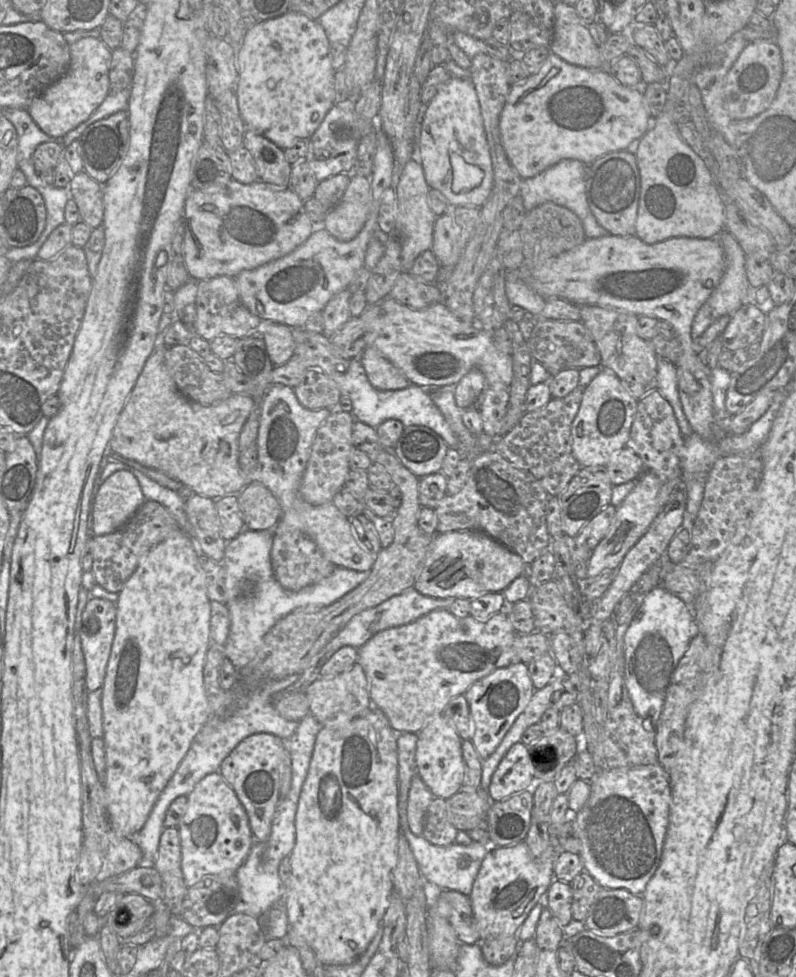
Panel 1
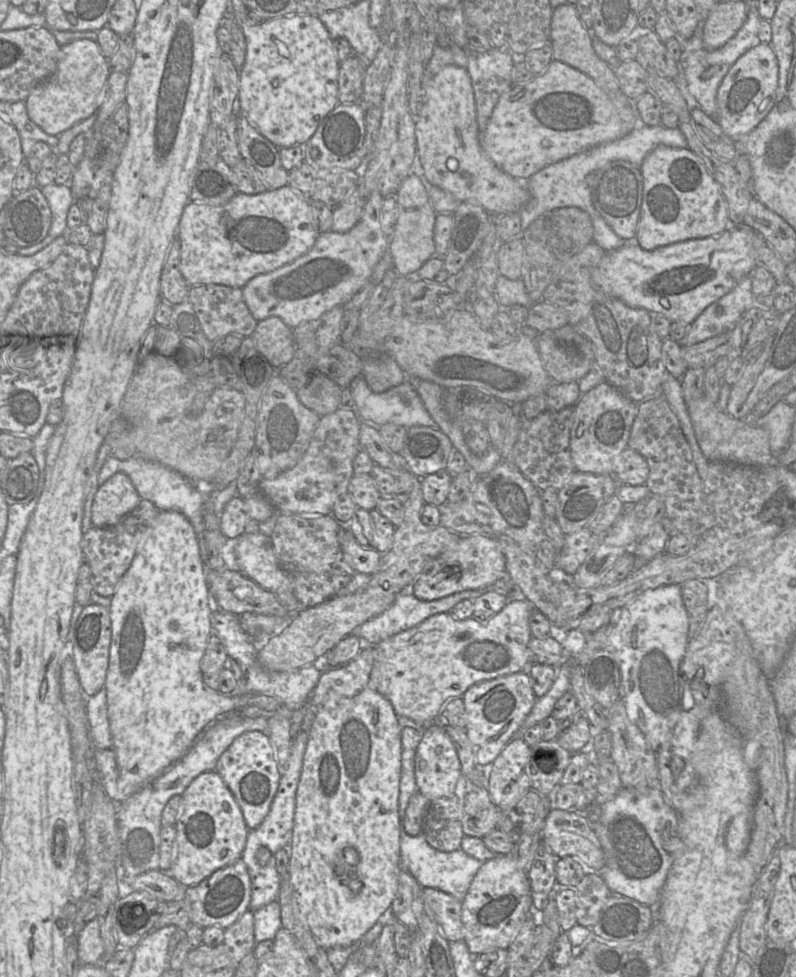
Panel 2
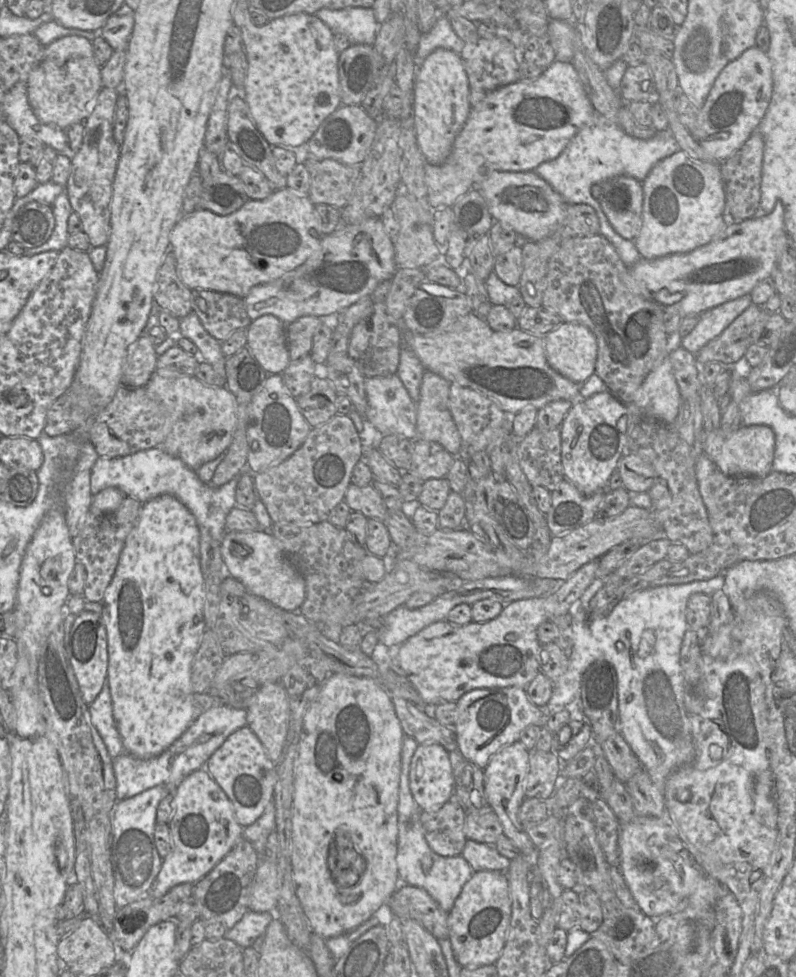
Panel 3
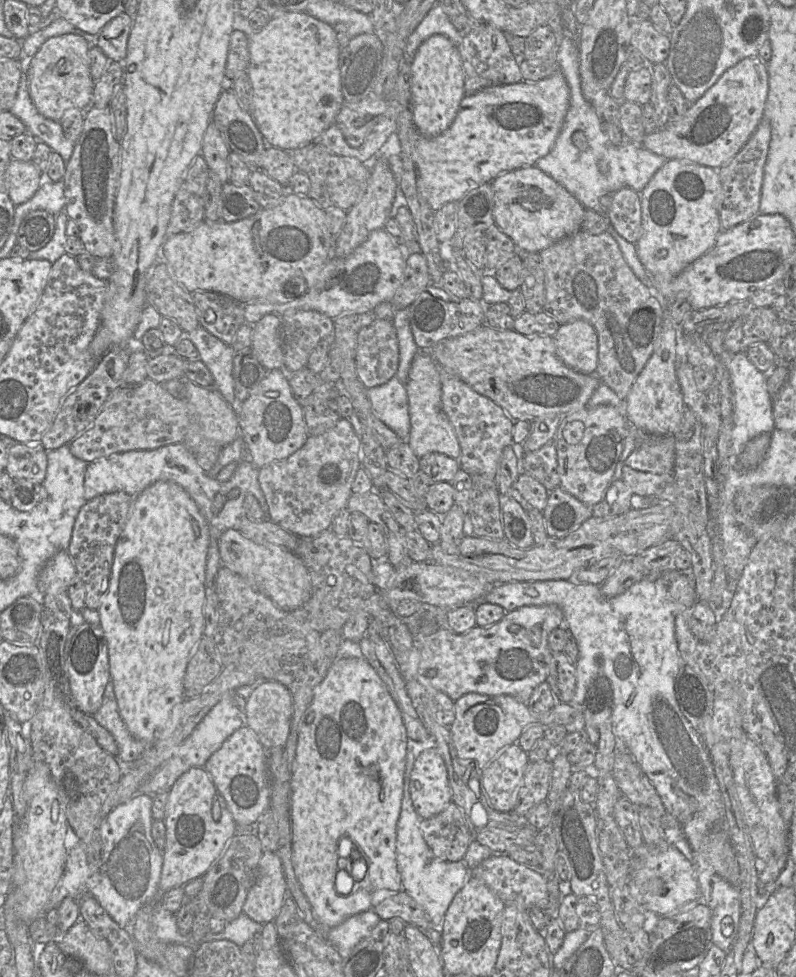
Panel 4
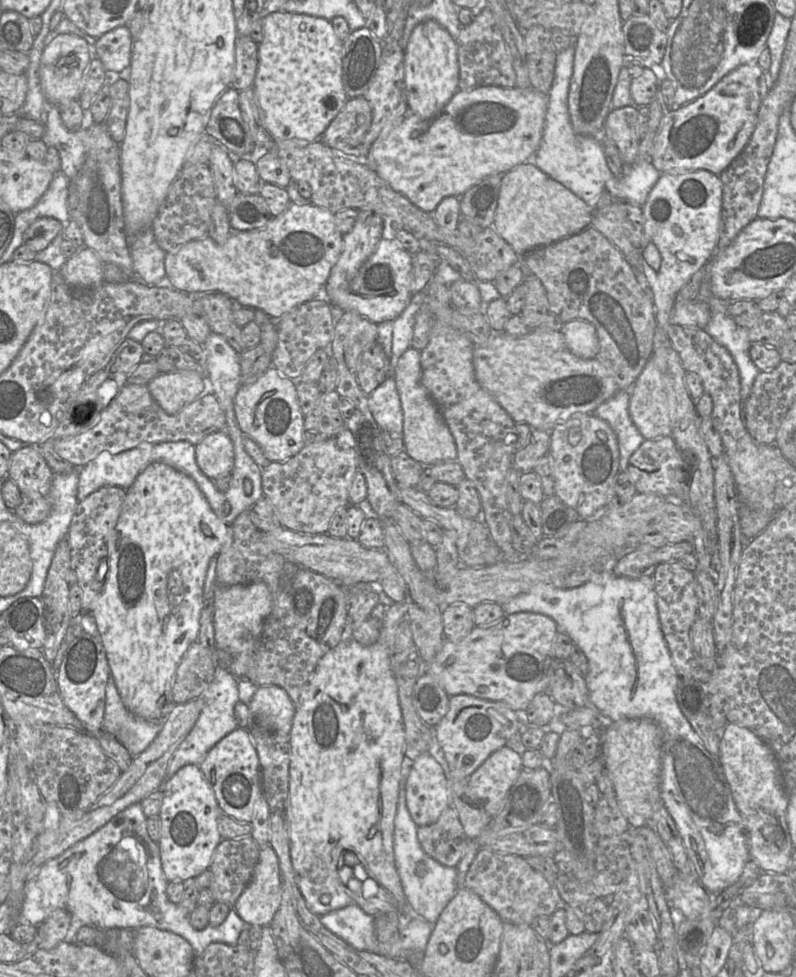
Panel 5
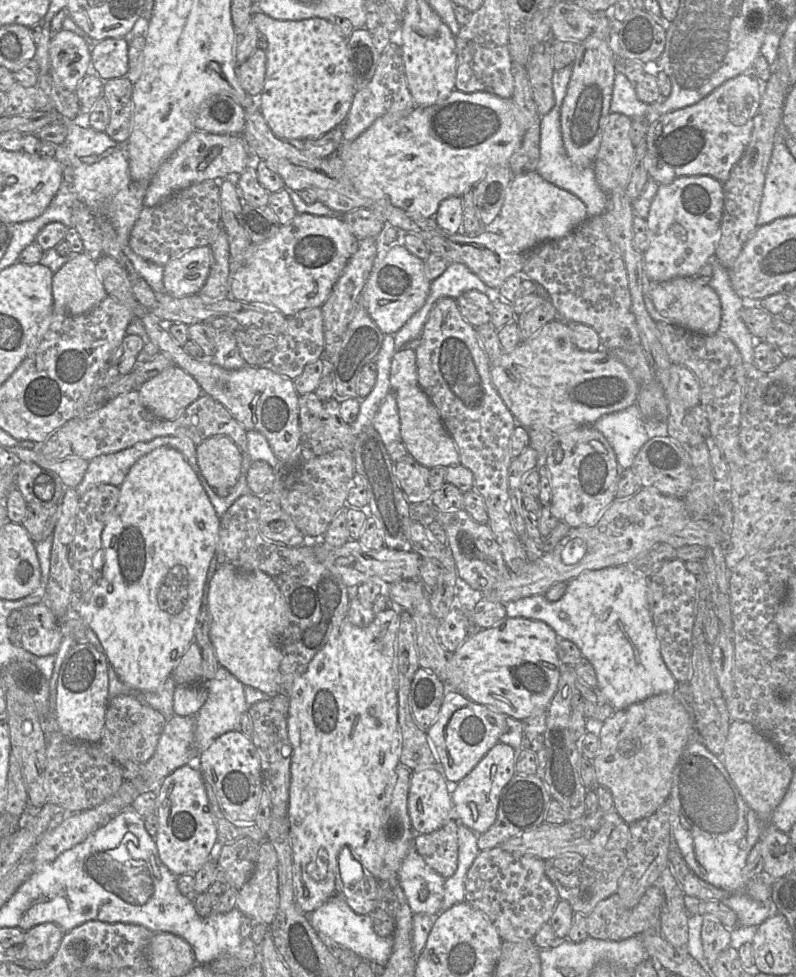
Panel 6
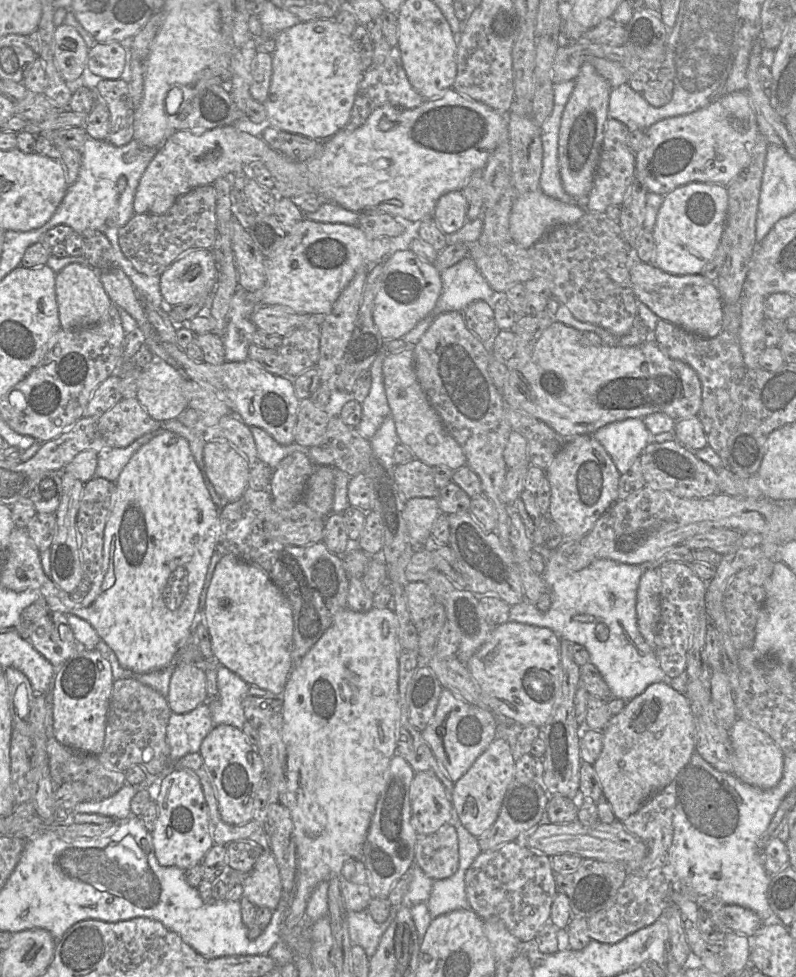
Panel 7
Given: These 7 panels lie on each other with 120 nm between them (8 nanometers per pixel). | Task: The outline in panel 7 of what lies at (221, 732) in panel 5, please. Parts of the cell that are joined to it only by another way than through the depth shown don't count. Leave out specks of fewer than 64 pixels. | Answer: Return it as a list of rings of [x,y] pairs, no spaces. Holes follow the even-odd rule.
[[[223,665],[217,670],[218,695],[206,702],[211,711],[213,725],[231,725],[242,730],[247,721],[242,700],[248,695],[249,684]]]

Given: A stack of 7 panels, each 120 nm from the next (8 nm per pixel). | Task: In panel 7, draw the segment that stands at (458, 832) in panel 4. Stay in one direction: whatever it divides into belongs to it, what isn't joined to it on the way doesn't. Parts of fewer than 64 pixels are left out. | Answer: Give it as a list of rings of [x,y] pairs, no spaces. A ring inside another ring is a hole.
[[[452,825],[427,836],[418,836],[415,863],[432,880],[451,877],[459,867],[458,838]]]

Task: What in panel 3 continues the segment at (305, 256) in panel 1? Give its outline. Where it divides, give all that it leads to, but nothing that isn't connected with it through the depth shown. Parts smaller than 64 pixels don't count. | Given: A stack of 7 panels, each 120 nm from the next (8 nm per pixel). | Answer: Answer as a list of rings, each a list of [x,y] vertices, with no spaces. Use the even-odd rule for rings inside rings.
[[[369,218],[357,225],[341,224],[331,234],[323,236],[320,250],[303,265],[278,280],[253,286],[244,298],[246,310],[252,321],[266,314],[276,316],[285,324],[308,315],[334,318],[337,313],[359,299],[371,296],[382,281],[392,280],[397,269],[394,243],[385,232],[381,218]]]

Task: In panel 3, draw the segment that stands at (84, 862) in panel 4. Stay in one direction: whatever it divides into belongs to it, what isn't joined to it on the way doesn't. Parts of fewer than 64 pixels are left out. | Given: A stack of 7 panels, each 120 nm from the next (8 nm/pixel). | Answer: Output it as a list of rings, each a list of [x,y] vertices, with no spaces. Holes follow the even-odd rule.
[[[157,785],[133,797],[117,800],[110,811],[111,864],[116,908],[124,907],[149,895],[154,885],[163,860],[158,854],[154,840],[156,810],[160,801],[169,793],[169,789],[164,785]]]

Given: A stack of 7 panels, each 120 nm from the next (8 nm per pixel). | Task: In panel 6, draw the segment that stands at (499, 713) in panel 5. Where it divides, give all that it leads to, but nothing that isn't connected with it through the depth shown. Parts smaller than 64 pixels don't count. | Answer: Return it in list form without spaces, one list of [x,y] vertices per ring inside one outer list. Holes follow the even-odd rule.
[[[447,690],[437,718],[426,731],[428,739],[434,749],[438,762],[444,769],[447,780],[458,783],[479,763],[487,752],[499,742],[502,734],[507,732],[506,716],[501,712],[475,703],[456,690]]]

